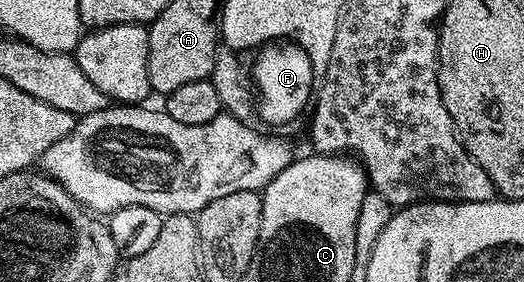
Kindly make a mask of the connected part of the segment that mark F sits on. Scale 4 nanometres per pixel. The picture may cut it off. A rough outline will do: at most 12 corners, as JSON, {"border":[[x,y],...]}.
{"border":[[291,42],[258,53],[256,112],[282,126],[311,103],[316,73]]}

